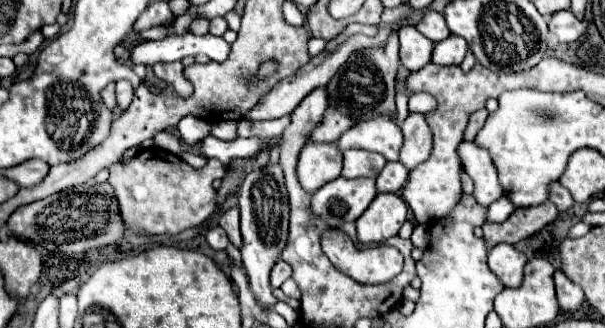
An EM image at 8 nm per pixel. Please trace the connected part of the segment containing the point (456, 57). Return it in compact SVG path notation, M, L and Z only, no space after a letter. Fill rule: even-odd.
M451 36L445 38L443 42L435 44L433 50L433 62L439 66L459 66L467 54L467 42L463 38Z

